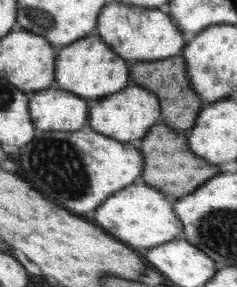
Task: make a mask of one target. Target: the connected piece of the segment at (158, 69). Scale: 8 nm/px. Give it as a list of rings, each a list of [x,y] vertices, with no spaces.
[[[178,55],[177,57],[158,61],[136,61],[130,63],[130,66],[134,82],[153,91],[160,98],[163,116],[160,122],[178,131],[188,132],[188,130],[192,129],[201,114],[201,110],[205,108],[205,103],[201,100],[197,91],[193,90],[193,82],[190,80],[186,60]]]

